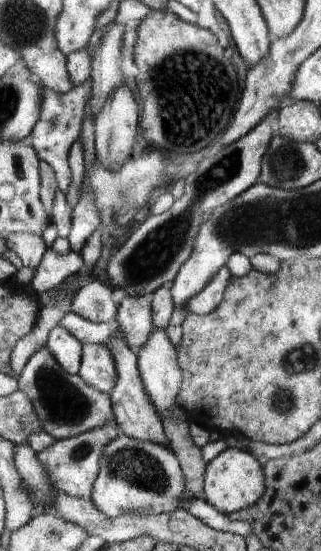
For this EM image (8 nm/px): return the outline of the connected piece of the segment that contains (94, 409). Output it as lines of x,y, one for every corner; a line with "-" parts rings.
47,345
41,346
31,356
29,364
20,374
18,385
18,390
25,392
31,398
35,412
41,418
43,432
51,434
55,440
75,438
79,434
85,434
87,430
105,426
111,420
115,422
111,404
109,404
109,396
101,394
95,388
85,384
78,374
66,373
53,360
53,355

